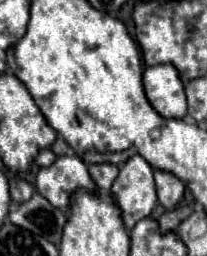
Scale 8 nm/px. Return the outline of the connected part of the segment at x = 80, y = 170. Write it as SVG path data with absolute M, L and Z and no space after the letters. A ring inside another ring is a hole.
M56 156L56 160L40 168L36 176L36 190L56 208L66 210L74 190L96 190L88 166L78 156Z

